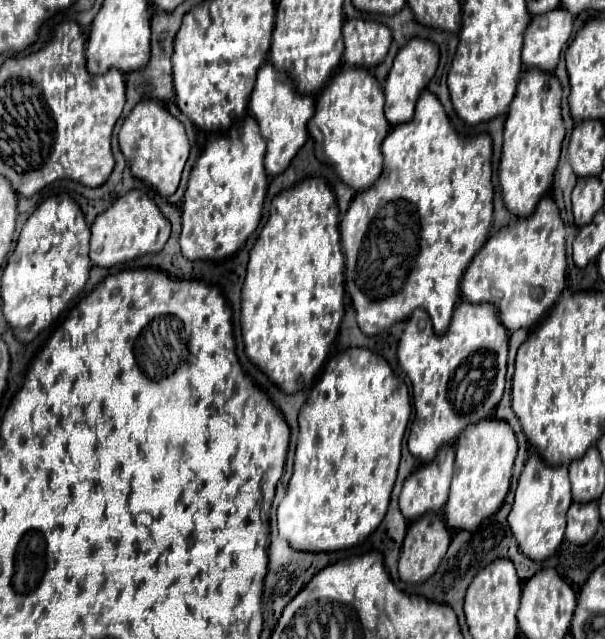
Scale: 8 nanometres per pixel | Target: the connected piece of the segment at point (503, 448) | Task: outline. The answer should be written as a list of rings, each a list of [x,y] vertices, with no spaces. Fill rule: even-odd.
[[[484,419],[468,425],[456,441],[456,465],[450,487],[450,497],[444,507],[444,523],[454,531],[476,529],[486,517],[496,513],[510,489],[512,465],[516,459],[516,437],[512,427],[504,421]]]

